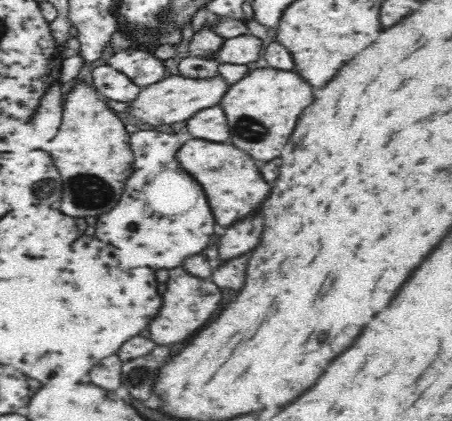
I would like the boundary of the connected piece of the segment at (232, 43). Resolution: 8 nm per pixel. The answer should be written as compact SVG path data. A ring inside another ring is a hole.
M254 35L237 36L225 40L225 46L219 53L219 62L227 64L245 64L258 60L261 54L262 40Z

